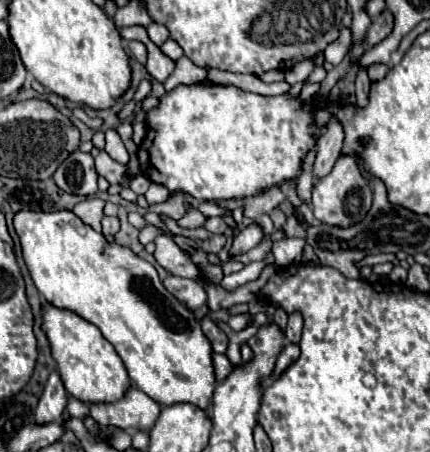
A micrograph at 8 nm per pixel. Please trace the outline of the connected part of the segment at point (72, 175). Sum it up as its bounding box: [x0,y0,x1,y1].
[53,151,97,197]

